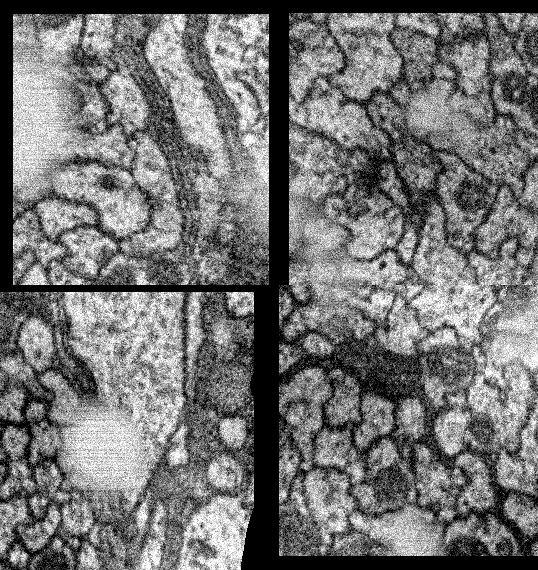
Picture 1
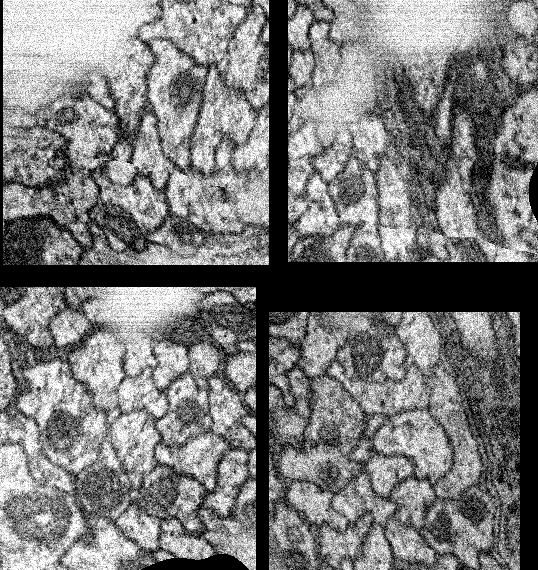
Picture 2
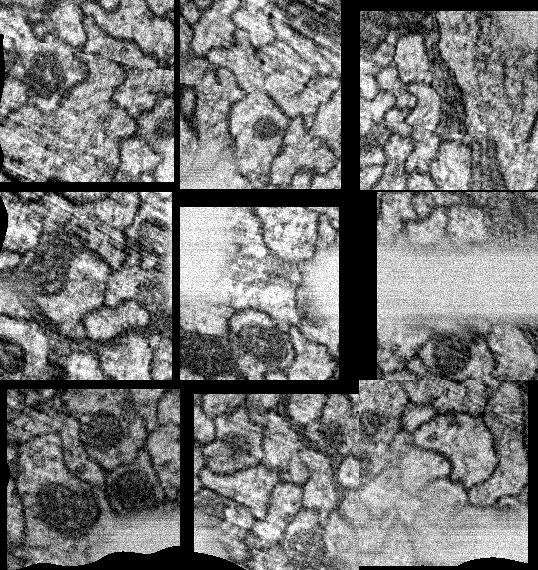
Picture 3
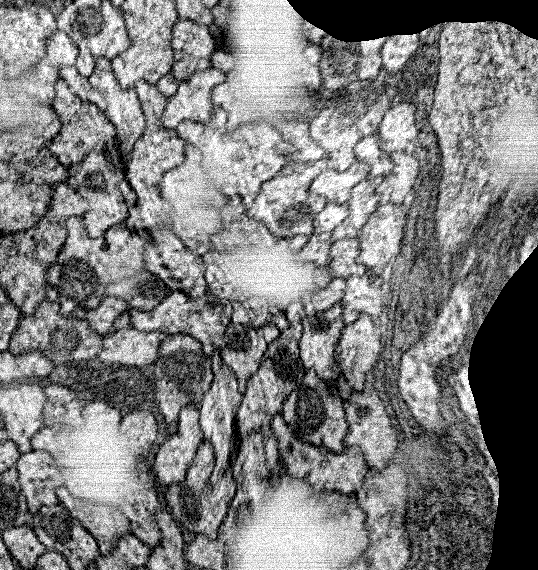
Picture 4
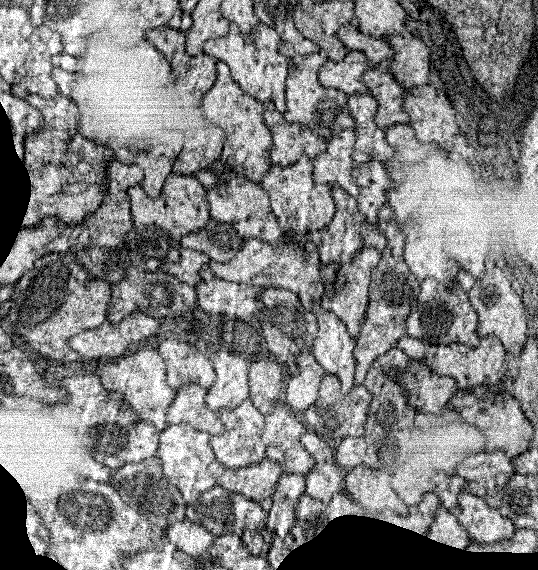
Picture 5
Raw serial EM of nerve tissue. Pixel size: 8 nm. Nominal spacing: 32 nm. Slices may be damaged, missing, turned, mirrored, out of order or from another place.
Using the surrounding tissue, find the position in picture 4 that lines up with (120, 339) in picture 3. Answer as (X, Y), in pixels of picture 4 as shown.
(16, 382)

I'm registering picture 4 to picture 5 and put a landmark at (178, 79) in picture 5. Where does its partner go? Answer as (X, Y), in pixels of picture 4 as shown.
(147, 144)

